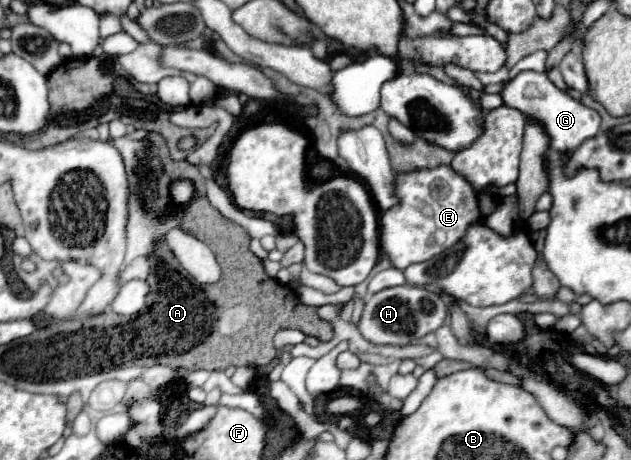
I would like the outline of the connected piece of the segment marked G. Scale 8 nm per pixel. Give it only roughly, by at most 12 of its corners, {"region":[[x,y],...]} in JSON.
{"region":[[520,72],[502,104],[540,124],[554,152],[576,150],[600,116],[546,72]]}

